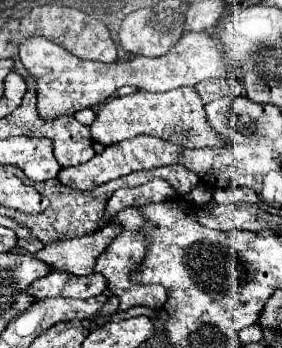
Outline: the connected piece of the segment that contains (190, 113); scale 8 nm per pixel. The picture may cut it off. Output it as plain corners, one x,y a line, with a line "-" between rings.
179,87
165,93
137,91
123,97
111,97
103,105
99,105
95,121
91,123
91,139
105,147
143,133
163,137
169,141
173,141
173,137
179,137
179,133
183,135
197,133
193,137
193,147
207,147
209,143
211,145
221,143
207,125
207,119
203,113
203,101
195,91
195,87

